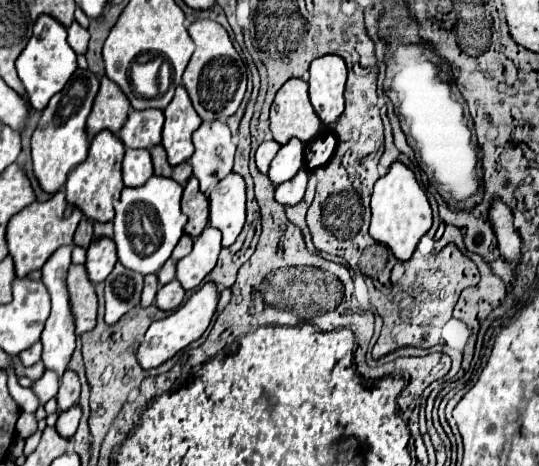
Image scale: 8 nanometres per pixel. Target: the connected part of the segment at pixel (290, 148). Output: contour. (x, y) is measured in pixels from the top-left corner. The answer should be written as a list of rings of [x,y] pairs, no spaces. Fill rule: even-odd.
[[[290,139],[284,147],[280,147],[278,155],[274,157],[268,177],[272,179],[274,185],[280,185],[292,179],[302,165],[304,165],[304,143],[300,143],[300,139]]]

